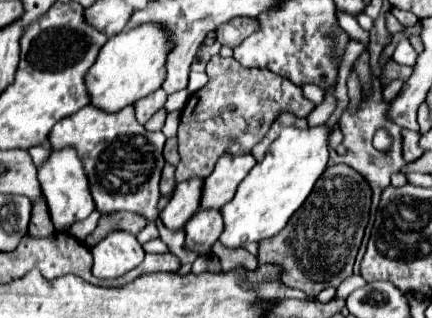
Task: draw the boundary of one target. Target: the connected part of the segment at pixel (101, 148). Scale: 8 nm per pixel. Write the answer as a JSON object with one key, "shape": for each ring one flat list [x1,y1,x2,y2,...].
{"shape":[[91,104,81,108,77,114,63,118,51,130,51,148,59,150,65,146,75,146,79,158,89,176,91,194,95,206,101,214,111,214,119,210,129,210,145,216,149,220,147,228,137,234,141,244,159,238,155,228,155,218,159,214,157,202,159,194,159,178,165,166,163,158,163,144,165,136,161,132,147,132,137,120,133,106,125,106,117,114,105,114,103,110,93,108]]}

